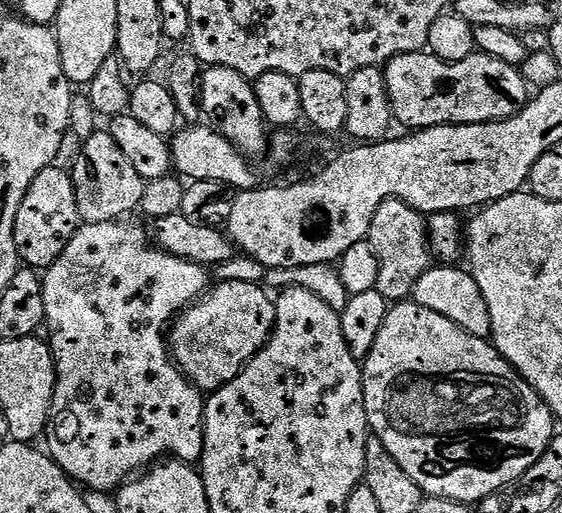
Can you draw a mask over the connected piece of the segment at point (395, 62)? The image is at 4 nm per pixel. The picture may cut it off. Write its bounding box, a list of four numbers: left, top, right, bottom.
[383,50,529,130]

